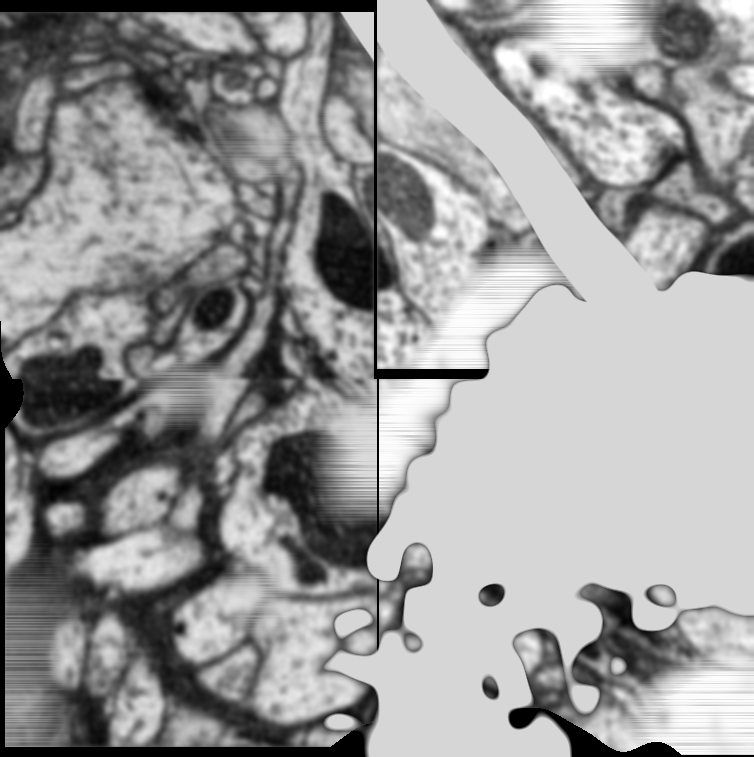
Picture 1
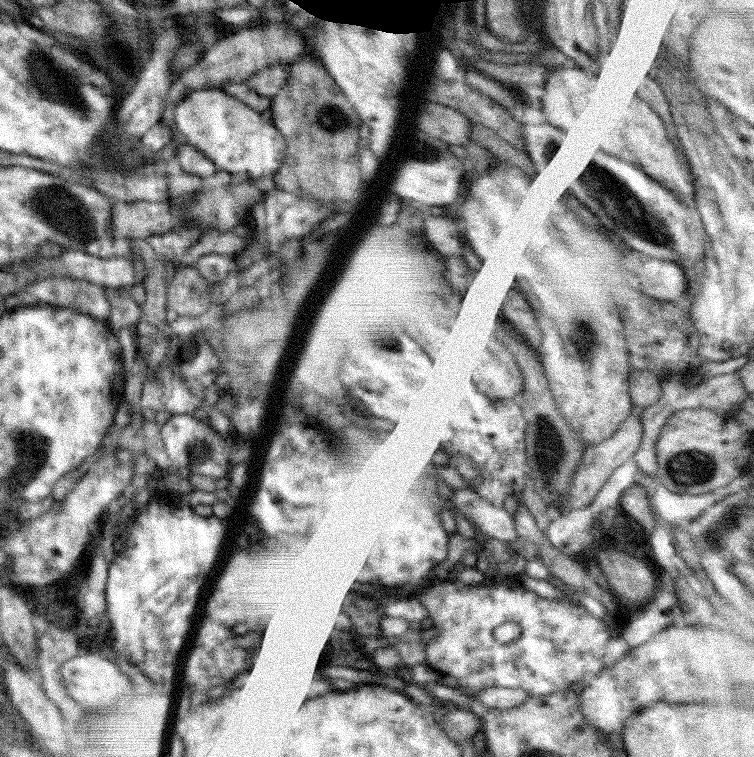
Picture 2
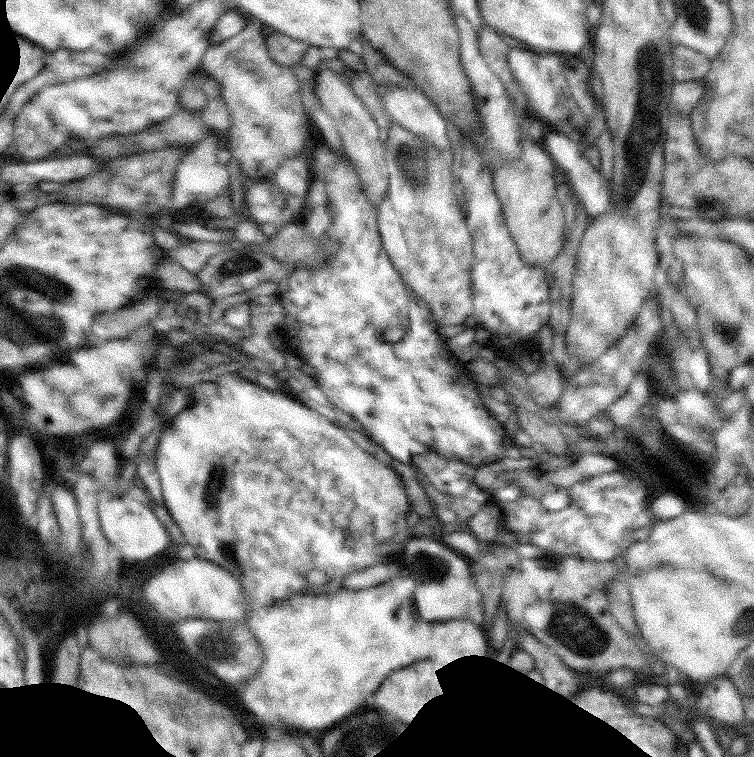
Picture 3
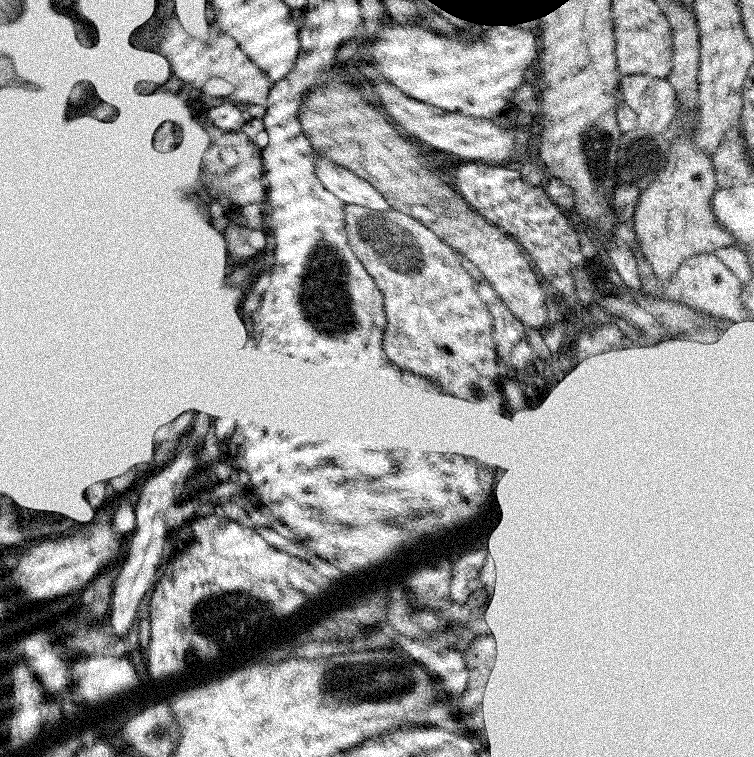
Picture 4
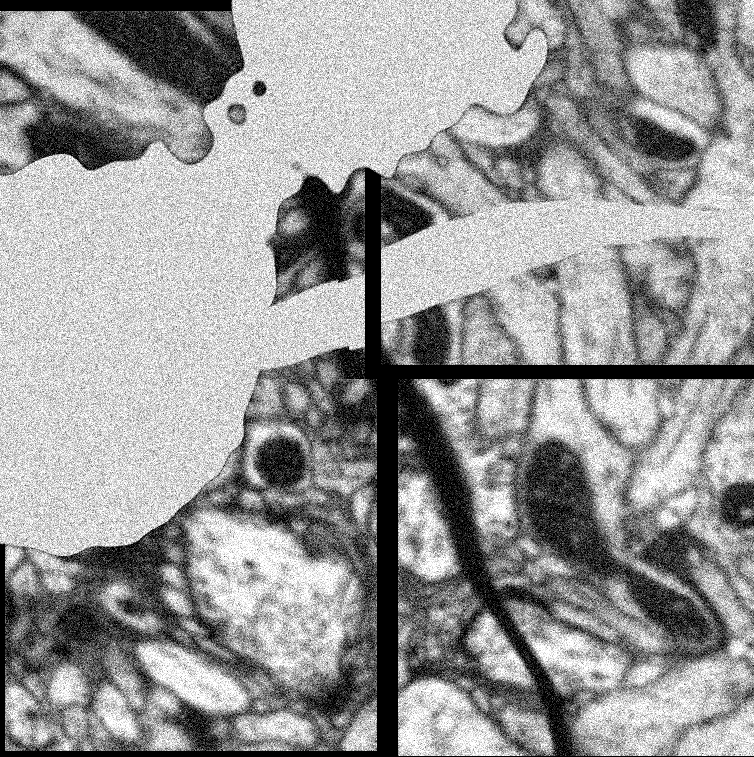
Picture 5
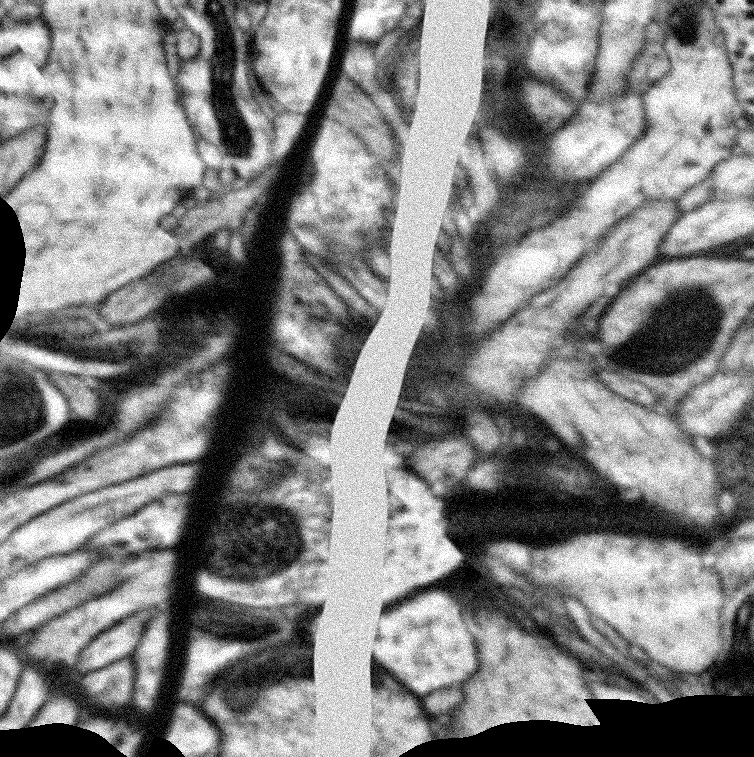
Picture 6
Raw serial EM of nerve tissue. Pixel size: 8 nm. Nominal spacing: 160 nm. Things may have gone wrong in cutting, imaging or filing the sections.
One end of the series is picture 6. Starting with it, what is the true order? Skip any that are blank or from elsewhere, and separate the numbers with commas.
6, 1, 4, 3, 2, 5

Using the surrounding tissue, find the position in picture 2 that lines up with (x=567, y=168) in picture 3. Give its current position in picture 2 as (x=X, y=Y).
(x=447, y=292)

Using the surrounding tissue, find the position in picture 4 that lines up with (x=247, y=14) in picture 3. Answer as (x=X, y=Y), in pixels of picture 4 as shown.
(x=194, y=82)

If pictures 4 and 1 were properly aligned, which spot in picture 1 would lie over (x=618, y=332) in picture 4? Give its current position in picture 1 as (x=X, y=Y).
(x=681, y=183)

